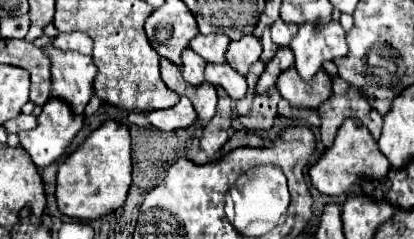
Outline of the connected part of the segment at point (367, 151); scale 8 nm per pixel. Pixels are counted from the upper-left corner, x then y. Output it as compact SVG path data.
M347 118L341 128L337 130L335 142L321 154L321 158L309 168L309 178L311 184L327 194L327 196L341 196L345 194L357 180L361 178L369 178L369 180L379 180L381 176L385 176L385 172L389 172L391 164L389 160L383 156L383 152L377 146L377 140L373 140L373 136L369 134L369 128L365 124L361 124L359 120Z

